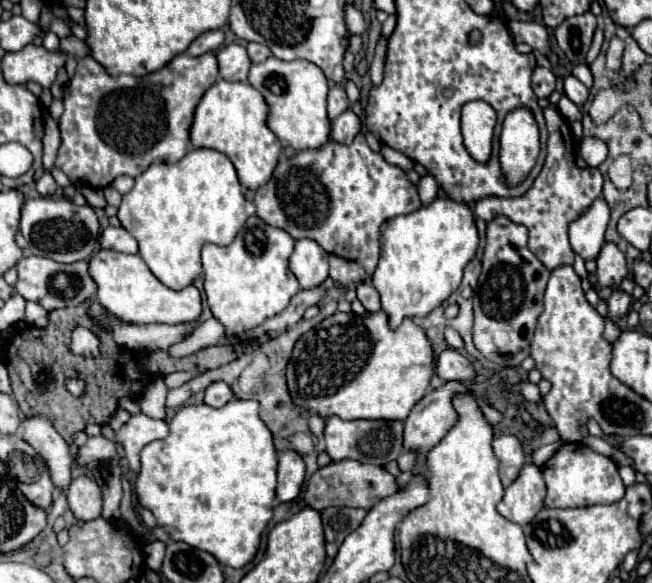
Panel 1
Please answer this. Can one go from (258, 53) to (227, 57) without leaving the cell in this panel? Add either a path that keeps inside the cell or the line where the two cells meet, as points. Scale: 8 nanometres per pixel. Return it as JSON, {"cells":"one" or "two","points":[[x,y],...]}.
{"cells":"two","points":[[244,42],[246,52],[248,53],[248,56],[250,57],[250,60],[253,63]]}

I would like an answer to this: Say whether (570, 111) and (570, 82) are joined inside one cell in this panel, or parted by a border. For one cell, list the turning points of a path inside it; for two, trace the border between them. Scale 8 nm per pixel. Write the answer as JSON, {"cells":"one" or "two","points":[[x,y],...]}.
{"cells":"two","points":[[563,93],[566,94],[566,96],[568,96],[568,98],[570,98],[570,100],[572,100],[574,104],[576,104],[576,106],[581,107]]}

